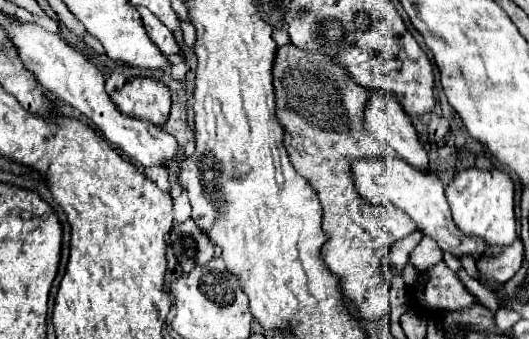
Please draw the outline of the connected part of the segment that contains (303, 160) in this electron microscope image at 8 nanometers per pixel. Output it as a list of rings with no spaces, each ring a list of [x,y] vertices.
[[[291,43],[277,49],[273,59],[273,87],[275,87],[275,115],[281,123],[285,137],[283,145],[289,153],[289,159],[299,175],[303,175],[309,185],[315,189],[319,203],[323,207],[323,233],[327,235],[327,243],[321,249],[321,259],[325,261],[327,269],[339,277],[339,287],[343,297],[357,309],[357,315],[367,321],[377,321],[389,313],[389,283],[383,277],[383,249],[391,247],[395,241],[411,235],[417,227],[413,225],[411,217],[389,205],[389,207],[375,207],[361,199],[351,183],[349,175],[349,161],[355,157],[377,157],[383,155],[385,145],[379,145],[373,135],[369,135],[363,127],[361,115],[365,107],[367,91],[353,83],[353,79],[341,69],[333,65],[323,53],[305,53]]]

